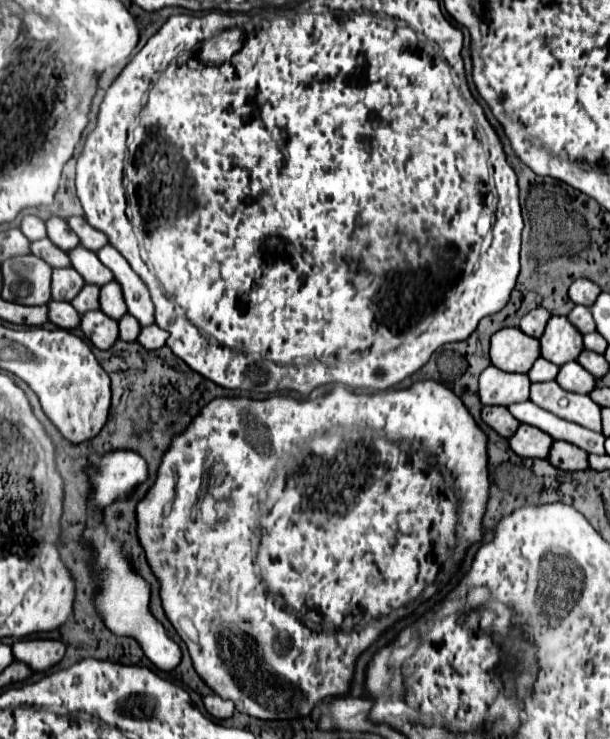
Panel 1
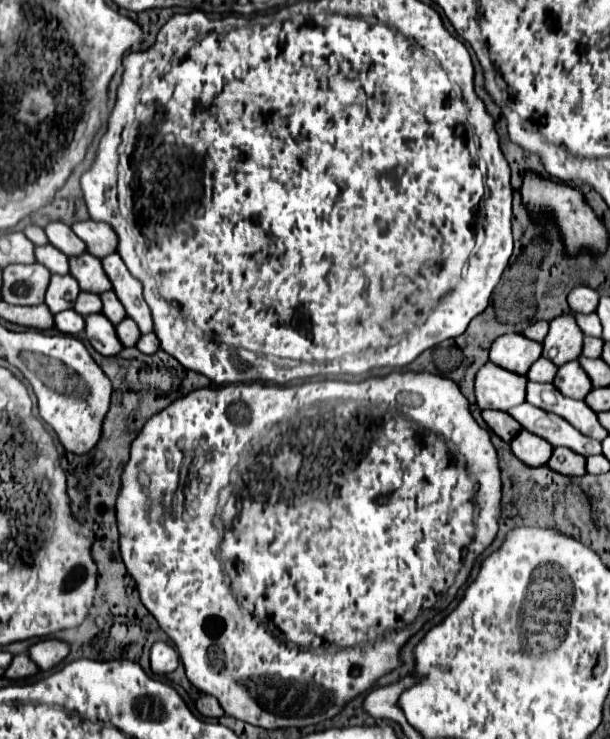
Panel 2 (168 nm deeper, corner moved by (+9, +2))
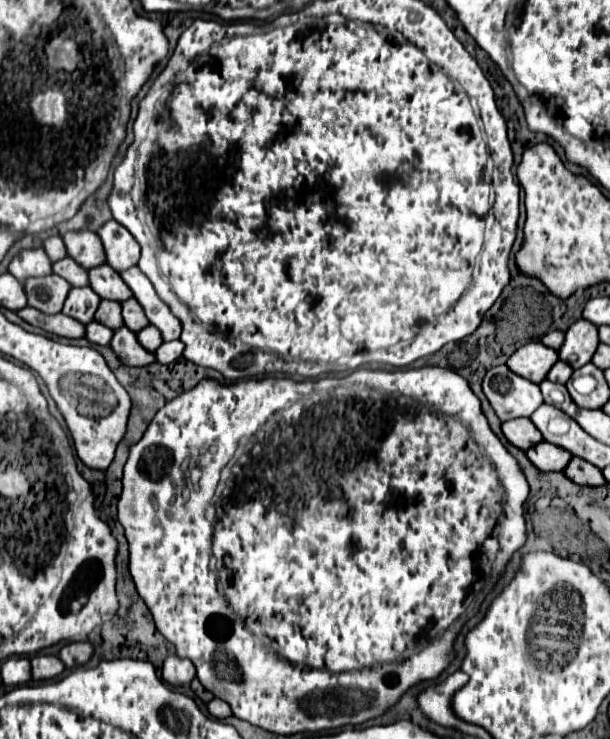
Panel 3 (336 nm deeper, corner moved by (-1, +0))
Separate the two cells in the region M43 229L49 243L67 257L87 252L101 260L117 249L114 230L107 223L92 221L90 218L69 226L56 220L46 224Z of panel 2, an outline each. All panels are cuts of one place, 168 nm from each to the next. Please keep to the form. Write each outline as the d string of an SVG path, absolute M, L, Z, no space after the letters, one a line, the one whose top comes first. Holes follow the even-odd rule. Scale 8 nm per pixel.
M88 218L85 221L76 221L69 225L87 247L87 253L102 259L110 253L116 252L117 237L114 230L104 222L92 221Z
M52 221L44 226L44 234L51 245L64 252L67 257L76 257L87 252L84 241L73 233L70 226L61 221Z

